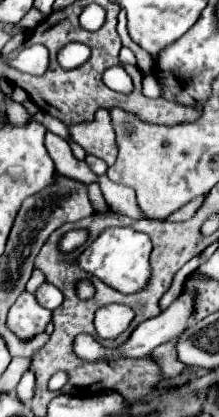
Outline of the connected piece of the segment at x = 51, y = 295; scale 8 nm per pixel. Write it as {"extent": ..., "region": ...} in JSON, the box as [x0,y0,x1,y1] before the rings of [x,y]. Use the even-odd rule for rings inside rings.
{"extent":[35,282,64,311],"region":[[[44,282],[36,290],[35,296],[41,306],[51,311],[59,307],[64,300],[62,292],[57,287],[48,282]]]}

